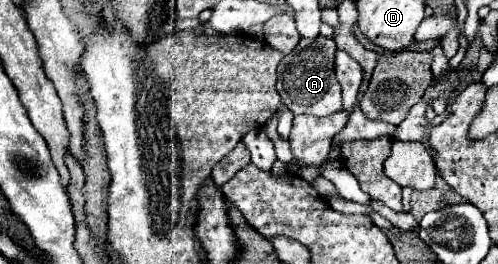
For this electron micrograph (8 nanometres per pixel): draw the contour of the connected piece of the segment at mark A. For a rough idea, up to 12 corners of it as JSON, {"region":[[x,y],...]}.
{"region":[[301,38],[277,90],[293,114],[341,110],[333,38]]}

